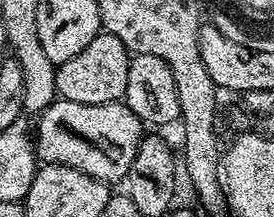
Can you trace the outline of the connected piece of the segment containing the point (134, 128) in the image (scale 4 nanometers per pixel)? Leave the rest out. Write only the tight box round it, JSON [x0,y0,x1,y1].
[33,98,144,184]

